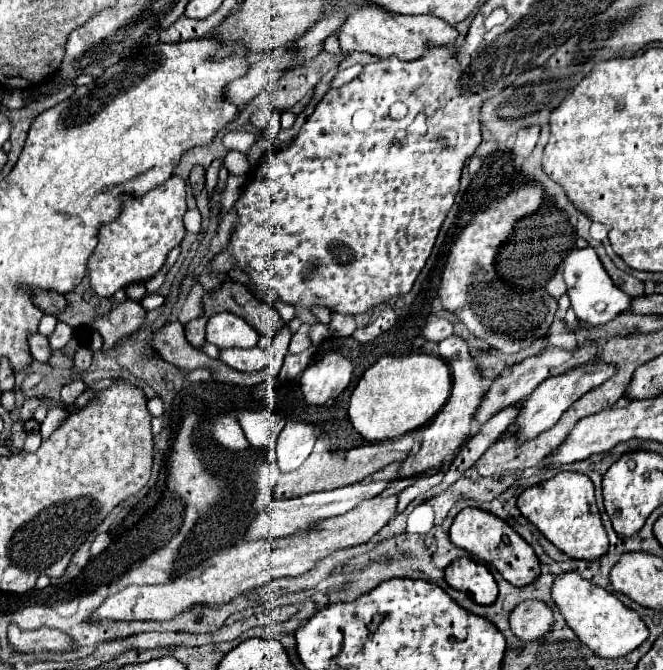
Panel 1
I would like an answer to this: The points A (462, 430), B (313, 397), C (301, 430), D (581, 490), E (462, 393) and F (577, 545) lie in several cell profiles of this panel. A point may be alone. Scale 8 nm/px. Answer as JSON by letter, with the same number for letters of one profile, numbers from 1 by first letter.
{"A":1,"B":2,"C":3,"D":4,"E":1,"F":4}

